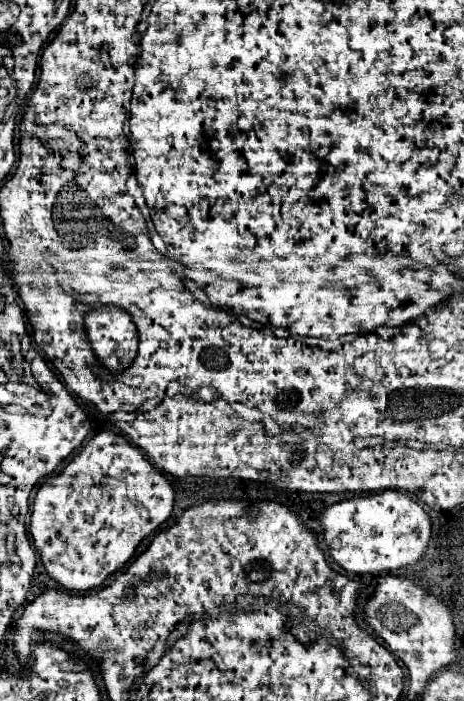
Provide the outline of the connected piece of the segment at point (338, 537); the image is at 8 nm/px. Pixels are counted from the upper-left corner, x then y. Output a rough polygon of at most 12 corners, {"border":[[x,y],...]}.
{"border":[[401,491],[335,503],[319,517],[349,573],[423,559],[431,517]]}

